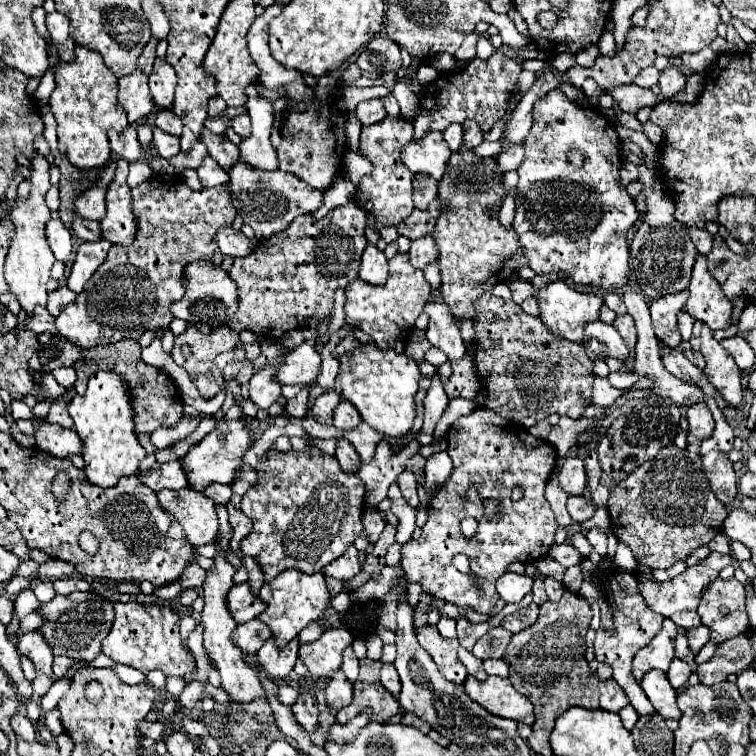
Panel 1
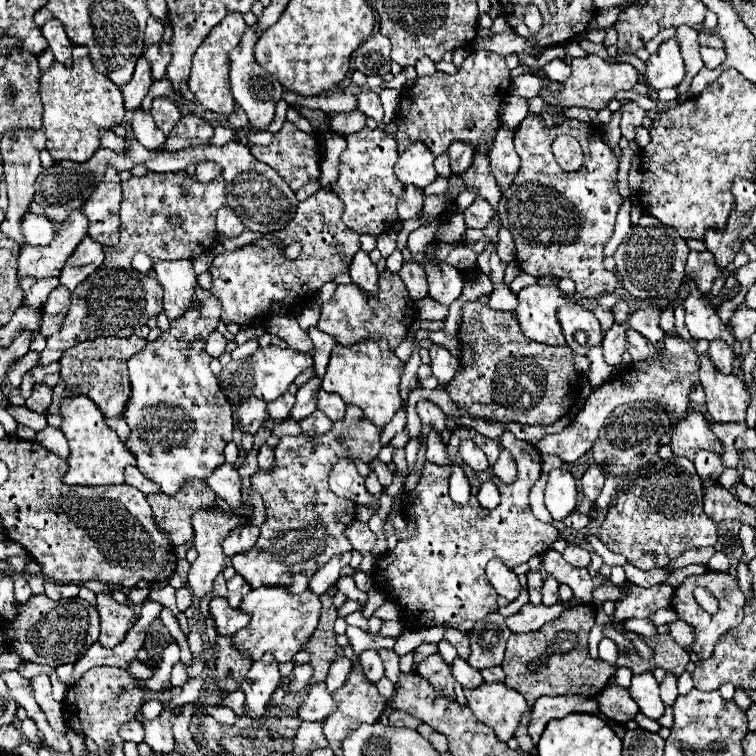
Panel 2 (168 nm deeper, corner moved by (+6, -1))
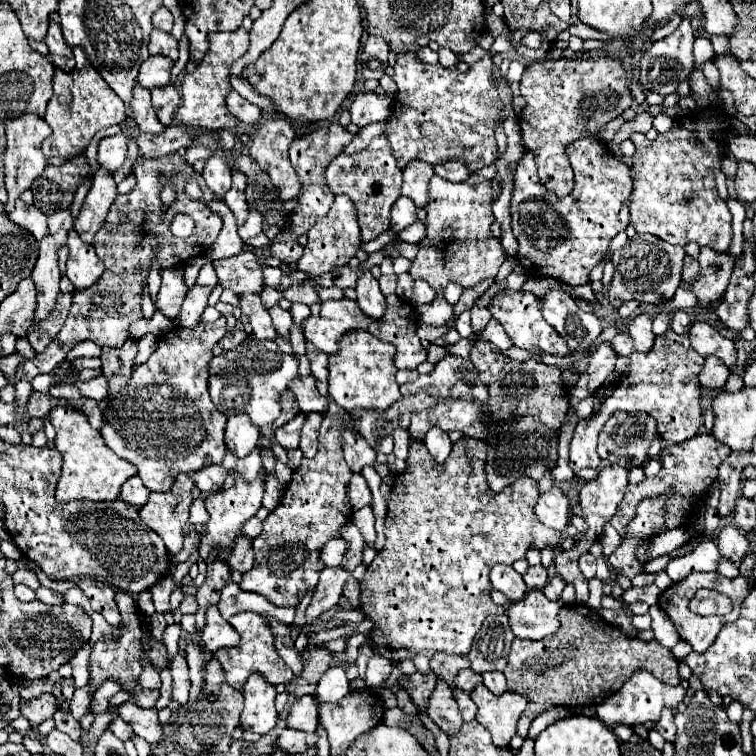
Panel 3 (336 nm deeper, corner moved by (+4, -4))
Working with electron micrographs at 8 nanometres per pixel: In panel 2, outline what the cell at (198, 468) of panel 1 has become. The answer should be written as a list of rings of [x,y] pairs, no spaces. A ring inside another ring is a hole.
[[[196,284],[196,288],[194,288],[194,300],[200,300],[202,306],[184,312],[178,320],[170,320],[170,328],[168,328],[166,332],[162,332],[158,340],[148,342],[142,352],[138,352],[138,354],[134,354],[134,356],[130,358],[130,378],[132,378],[132,380],[130,380],[130,386],[132,386],[132,392],[130,392],[130,398],[128,398],[128,402],[126,402],[124,414],[122,414],[122,418],[126,420],[126,424],[128,424],[130,432],[132,432],[132,434],[128,436],[128,440],[126,440],[124,446],[136,456],[136,468],[138,468],[144,476],[148,476],[148,480],[152,480],[154,484],[158,484],[164,494],[172,494],[172,496],[178,492],[178,488],[180,488],[180,484],[182,484],[184,480],[188,480],[188,478],[200,478],[200,480],[204,480],[204,478],[208,476],[208,472],[214,472],[214,470],[224,462],[224,448],[226,448],[226,444],[232,440],[232,428],[234,428],[234,426],[232,426],[232,406],[226,402],[226,398],[224,398],[224,394],[222,394],[222,390],[220,390],[220,386],[218,386],[218,378],[216,378],[214,372],[210,370],[210,360],[212,360],[212,358],[210,358],[210,354],[204,350],[208,334],[210,334],[212,330],[216,330],[218,324],[220,324],[222,306],[220,306],[220,302],[212,296],[212,292],[200,288],[198,284]]]

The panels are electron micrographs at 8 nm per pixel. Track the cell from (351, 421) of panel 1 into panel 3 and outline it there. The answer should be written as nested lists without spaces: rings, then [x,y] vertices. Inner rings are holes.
[[[312,375],[306,377],[306,379],[294,379],[288,387],[294,397],[298,399],[298,407],[304,411],[304,413],[310,413],[310,411],[316,411],[316,413],[326,413],[328,409],[328,397],[322,397],[312,381]]]

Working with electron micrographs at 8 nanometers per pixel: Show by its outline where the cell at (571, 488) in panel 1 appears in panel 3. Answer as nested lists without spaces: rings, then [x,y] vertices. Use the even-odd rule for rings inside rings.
[[[554,485],[540,495],[534,513],[546,527],[564,531],[570,519],[570,499],[558,485]]]

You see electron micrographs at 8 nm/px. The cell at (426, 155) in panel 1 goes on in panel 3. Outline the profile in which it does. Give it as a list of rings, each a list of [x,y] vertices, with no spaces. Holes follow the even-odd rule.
[[[420,159],[410,161],[404,167],[404,183],[402,183],[402,195],[410,197],[416,207],[424,207],[428,201],[428,181],[434,175],[434,169],[430,163],[422,163]]]

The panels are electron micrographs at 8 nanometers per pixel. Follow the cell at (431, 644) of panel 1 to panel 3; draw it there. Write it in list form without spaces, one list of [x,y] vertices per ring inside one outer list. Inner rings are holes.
[[[442,679],[436,681],[436,687],[434,687],[434,691],[428,699],[426,713],[444,733],[458,731],[464,723],[462,715],[460,715],[460,709],[456,705],[454,697],[452,697],[452,689]]]

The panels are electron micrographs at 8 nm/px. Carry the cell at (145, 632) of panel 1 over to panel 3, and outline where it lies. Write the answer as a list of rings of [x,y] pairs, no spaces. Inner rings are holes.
[[[82,579],[82,581],[78,581],[78,587],[86,593],[86,597],[92,603],[92,607],[100,609],[100,613],[104,615],[104,619],[112,627],[116,627],[120,623],[122,615],[120,615],[116,603],[114,603],[116,591],[110,585],[104,585],[104,583],[96,581],[96,579]]]

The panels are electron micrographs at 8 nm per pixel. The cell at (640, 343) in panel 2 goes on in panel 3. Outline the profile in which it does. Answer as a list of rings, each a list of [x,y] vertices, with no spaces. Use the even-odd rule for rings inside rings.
[[[620,333],[612,339],[612,347],[618,351],[618,355],[630,355],[634,351],[632,343],[630,343],[630,335],[626,333]]]

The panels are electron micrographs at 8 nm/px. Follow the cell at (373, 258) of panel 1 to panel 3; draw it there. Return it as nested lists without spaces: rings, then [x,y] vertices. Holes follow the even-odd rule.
[[[368,269],[358,271],[358,281],[356,281],[356,293],[358,293],[358,305],[360,309],[372,317],[372,319],[380,319],[384,309],[386,309],[386,301],[384,295],[378,287],[378,279],[372,277],[372,273]]]

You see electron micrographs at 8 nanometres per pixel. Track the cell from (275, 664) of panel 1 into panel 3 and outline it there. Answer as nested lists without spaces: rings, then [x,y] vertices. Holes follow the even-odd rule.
[[[250,675],[250,679],[244,685],[244,711],[240,715],[240,725],[242,729],[248,729],[252,733],[266,735],[274,729],[276,725],[276,709],[274,709],[274,699],[276,699],[276,689],[272,683],[266,683],[262,675]]]

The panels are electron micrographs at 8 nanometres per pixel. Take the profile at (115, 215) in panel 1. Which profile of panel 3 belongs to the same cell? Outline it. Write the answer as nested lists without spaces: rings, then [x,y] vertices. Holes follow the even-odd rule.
[[[98,169],[94,173],[92,179],[92,187],[82,203],[80,215],[74,221],[74,229],[76,233],[86,241],[86,243],[94,243],[94,235],[98,233],[98,229],[104,225],[106,215],[116,199],[118,191],[116,191],[116,181],[114,177],[106,171],[106,169]]]

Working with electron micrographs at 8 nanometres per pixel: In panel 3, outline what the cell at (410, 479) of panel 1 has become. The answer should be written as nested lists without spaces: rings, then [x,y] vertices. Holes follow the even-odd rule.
[[[394,431],[394,455],[398,459],[406,459],[408,457],[408,449],[410,449],[410,435],[408,431]]]

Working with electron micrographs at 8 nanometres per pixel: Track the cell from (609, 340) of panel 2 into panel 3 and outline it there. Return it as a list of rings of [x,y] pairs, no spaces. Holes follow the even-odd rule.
[[[602,343],[594,355],[590,357],[590,367],[588,367],[588,391],[594,393],[600,385],[604,385],[604,381],[608,379],[608,375],[614,371],[614,365],[616,365],[616,351],[610,343]]]

